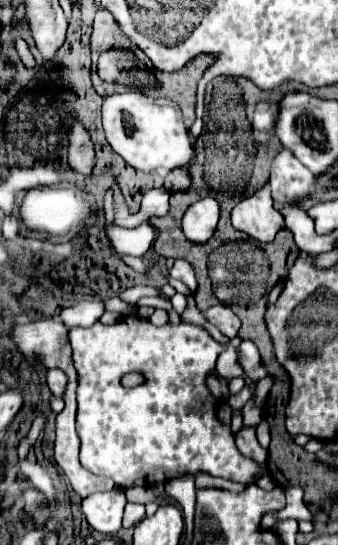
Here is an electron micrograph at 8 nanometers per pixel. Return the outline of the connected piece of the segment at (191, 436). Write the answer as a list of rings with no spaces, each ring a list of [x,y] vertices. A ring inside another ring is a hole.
[[[135,314],[135,316],[127,316],[123,320],[119,320],[113,326],[103,326],[101,322],[95,322],[91,328],[71,328],[69,330],[69,340],[73,346],[73,360],[75,360],[75,368],[79,372],[79,388],[77,388],[77,402],[79,402],[79,412],[77,412],[77,432],[81,436],[81,464],[97,474],[97,476],[105,476],[111,478],[117,488],[133,488],[133,486],[153,486],[157,482],[169,482],[177,476],[185,476],[185,474],[195,474],[195,472],[205,472],[211,476],[219,476],[219,478],[227,478],[227,480],[235,480],[235,482],[245,482],[245,484],[253,484],[255,476],[265,470],[265,466],[259,466],[253,460],[245,458],[239,454],[235,440],[233,440],[233,432],[229,428],[229,424],[223,424],[217,418],[217,408],[219,408],[219,400],[211,394],[211,390],[207,388],[207,376],[215,372],[215,362],[219,358],[219,354],[227,348],[225,344],[219,344],[211,338],[211,334],[197,324],[191,322],[179,322],[175,324],[165,324],[165,326],[153,326],[147,318]],[[129,372],[139,372],[145,382],[135,386],[135,388],[125,388],[121,384],[121,378]]]

